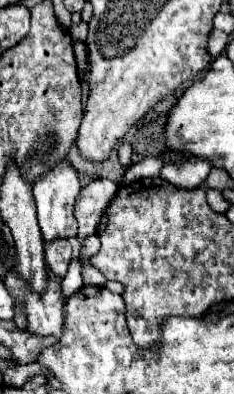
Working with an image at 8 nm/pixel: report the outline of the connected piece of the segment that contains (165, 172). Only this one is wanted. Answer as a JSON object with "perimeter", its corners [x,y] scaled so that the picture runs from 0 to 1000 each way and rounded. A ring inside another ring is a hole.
{"perimeter":[[[842,401],[833,411],[799,411],[774,421],[697,421],[688,431],[688,452],[731,462],[739,472],[765,477],[833,477],[850,467],[868,467],[868,452],[885,452],[885,442],[902,437],[902,416],[876,401]]]}

